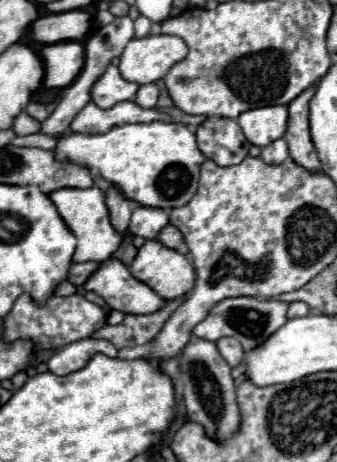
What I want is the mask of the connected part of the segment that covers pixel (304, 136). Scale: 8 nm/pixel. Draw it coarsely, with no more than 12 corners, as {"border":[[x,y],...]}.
{"border":[[316,84],[288,104],[284,140],[290,156],[306,170],[320,172],[308,126],[308,104]]}

